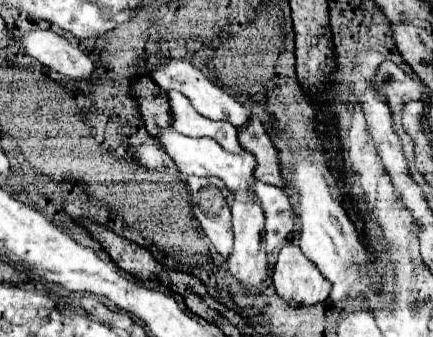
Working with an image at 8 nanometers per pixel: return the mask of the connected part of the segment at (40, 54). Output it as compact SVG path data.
M33 31L21 37L21 45L25 53L35 57L41 65L49 67L51 71L61 73L65 79L83 81L89 79L93 73L91 59L65 37L53 31Z

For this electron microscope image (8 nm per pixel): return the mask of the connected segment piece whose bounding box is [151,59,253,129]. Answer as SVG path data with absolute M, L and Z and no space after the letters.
M171 59L167 65L155 69L155 71L151 73L151 79L153 79L163 91L179 91L179 93L183 93L183 95L191 101L191 105L193 105L199 113L203 113L207 119L211 119L211 121L229 121L233 127L241 129L241 127L245 127L245 125L249 123L249 119L253 117L253 113L251 113L247 107L243 107L235 97L231 97L229 93L225 93L223 89L219 89L217 85L213 85L197 67L193 67L193 65L191 65L189 61L185 61L185 59Z

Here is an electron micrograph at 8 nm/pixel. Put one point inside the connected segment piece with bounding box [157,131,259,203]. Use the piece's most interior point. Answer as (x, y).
(202, 157)

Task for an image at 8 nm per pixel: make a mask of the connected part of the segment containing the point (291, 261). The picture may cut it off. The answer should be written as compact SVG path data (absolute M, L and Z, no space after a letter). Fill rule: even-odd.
M295 245L281 249L273 271L273 283L279 297L291 307L319 305L331 293L331 283Z

